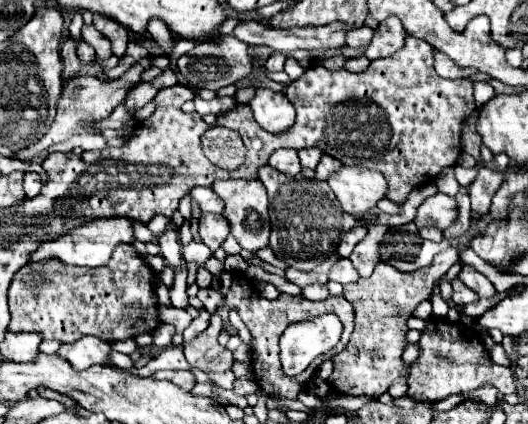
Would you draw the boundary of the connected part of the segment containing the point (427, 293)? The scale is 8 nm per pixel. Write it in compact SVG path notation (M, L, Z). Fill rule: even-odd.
M447 247L439 251L429 267L417 269L413 273L401 273L391 265L379 263L371 277L359 279L357 283L345 285L343 297L353 305L355 311L355 329L347 343L347 347L333 357L333 375L329 385L343 395L379 397L389 385L401 377L409 375L409 367L403 365L401 353L405 349L405 333L407 319L411 311L423 299L431 297L431 289L435 281L449 271L453 263L457 263L459 251Z

